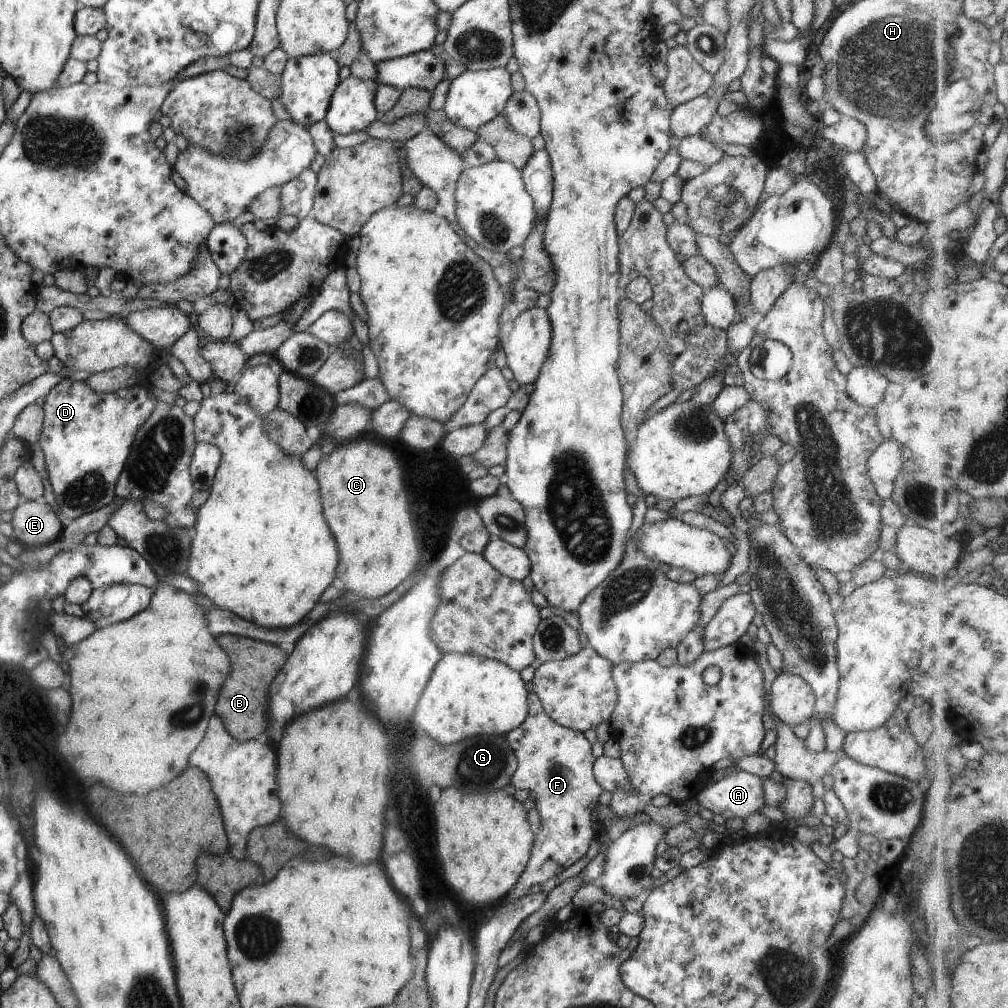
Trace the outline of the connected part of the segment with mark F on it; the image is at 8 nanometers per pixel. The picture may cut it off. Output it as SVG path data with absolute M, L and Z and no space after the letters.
M535 693L528 694L528 717L505 738L506 746L516 758L516 770L510 783L516 790L528 790L534 796L534 808L538 810L541 822L530 861L518 883L502 901L504 904L516 903L529 894L532 886L561 874L587 854L600 822L596 813L603 792L593 774L597 759L584 732L554 722Z

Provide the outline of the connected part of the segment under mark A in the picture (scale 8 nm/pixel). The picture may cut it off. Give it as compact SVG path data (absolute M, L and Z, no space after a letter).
M740 770L736 774L730 774L724 777L720 782L706 786L697 797L702 808L711 810L714 814L720 814L727 819L733 819L735 816L741 819L750 816L750 814L759 813L760 809L766 804L764 794L762 794L762 778Z

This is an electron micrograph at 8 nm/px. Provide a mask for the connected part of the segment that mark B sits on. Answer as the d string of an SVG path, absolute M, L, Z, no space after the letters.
M232 634L220 635L219 645L227 652L231 661L230 677L222 684L218 701L215 705L215 715L224 724L225 730L236 740L248 741L266 731L268 724L268 688L272 680L284 667L287 657L278 645L256 641L250 638Z

